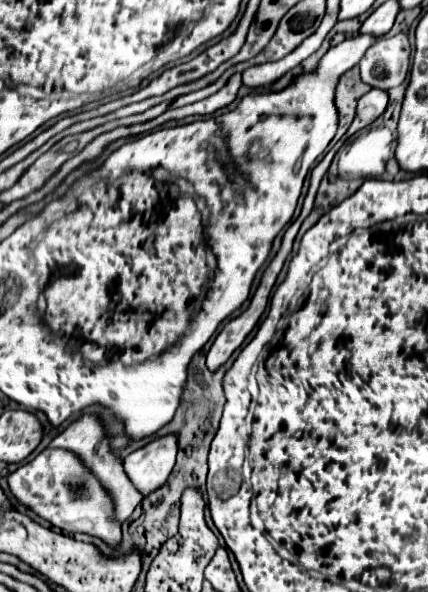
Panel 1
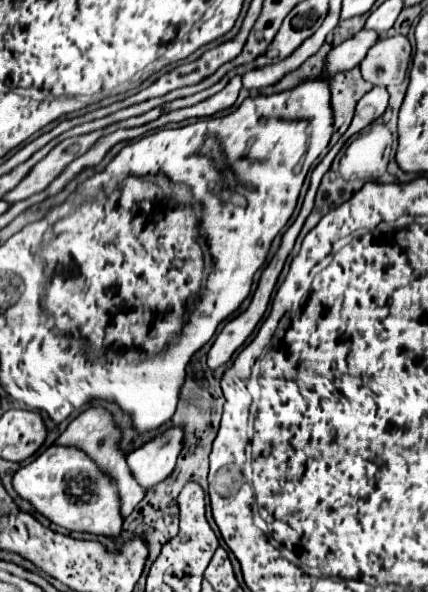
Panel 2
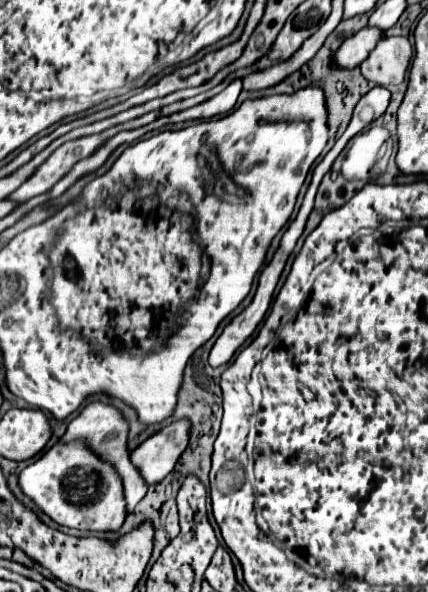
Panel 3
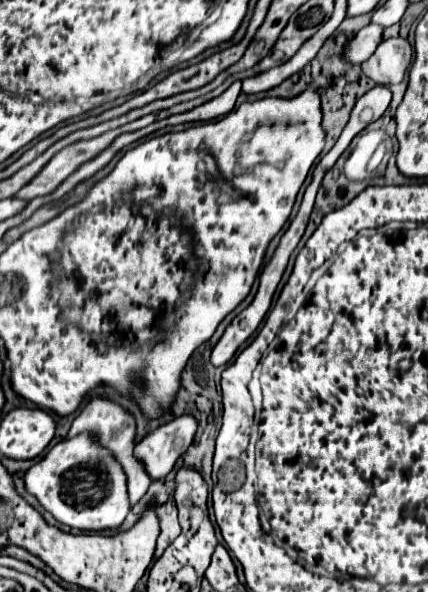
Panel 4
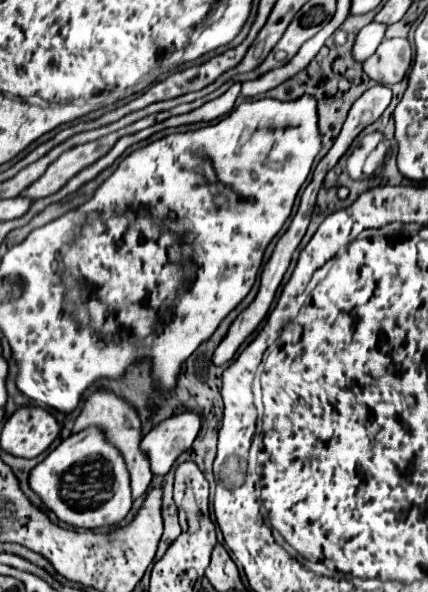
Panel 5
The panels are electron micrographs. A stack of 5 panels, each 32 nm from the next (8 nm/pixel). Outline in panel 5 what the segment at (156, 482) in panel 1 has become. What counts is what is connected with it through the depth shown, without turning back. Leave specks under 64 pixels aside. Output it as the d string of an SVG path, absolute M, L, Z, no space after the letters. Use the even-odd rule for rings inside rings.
M182 412L156 424L142 440L142 448L150 456L152 472L166 474L174 460L190 450L200 430L200 416L194 412Z

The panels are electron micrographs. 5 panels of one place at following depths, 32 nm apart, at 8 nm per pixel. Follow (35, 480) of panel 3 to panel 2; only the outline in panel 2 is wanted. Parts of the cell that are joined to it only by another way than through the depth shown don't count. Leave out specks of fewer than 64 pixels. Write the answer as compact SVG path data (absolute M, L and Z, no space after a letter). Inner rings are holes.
M50 446L34 462L14 474L14 488L24 500L32 502L40 514L62 528L104 536L118 536L122 528L124 518L114 480L104 476L100 466L80 448Z

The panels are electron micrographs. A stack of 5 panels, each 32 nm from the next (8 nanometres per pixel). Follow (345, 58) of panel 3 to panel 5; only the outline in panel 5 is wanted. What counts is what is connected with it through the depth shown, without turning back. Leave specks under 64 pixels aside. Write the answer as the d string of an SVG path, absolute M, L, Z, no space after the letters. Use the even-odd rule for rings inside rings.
M372 22L368 26L364 26L356 38L356 44L354 44L354 58L364 62L368 56L372 56L376 52L376 48L380 46L380 42L384 40L384 32L386 32L386 24L378 24L378 22Z

